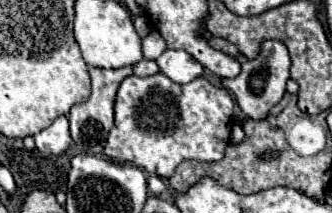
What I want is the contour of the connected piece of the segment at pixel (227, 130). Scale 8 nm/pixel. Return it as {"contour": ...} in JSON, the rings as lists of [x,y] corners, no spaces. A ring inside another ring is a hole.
{"contour":[[[163,73],[151,75],[151,77],[135,77],[129,75],[123,79],[117,99],[115,99],[115,127],[109,131],[105,155],[113,161],[133,163],[147,173],[159,175],[159,177],[171,177],[175,167],[185,159],[195,161],[217,161],[223,157],[223,151],[231,137],[233,127],[233,109],[235,103],[231,99],[231,93],[223,87],[213,87],[205,77],[197,77],[191,83],[177,85],[171,79],[167,79]]]}

